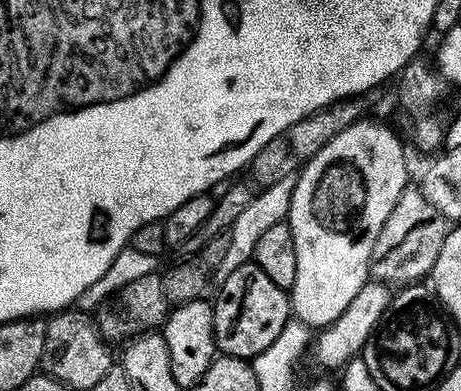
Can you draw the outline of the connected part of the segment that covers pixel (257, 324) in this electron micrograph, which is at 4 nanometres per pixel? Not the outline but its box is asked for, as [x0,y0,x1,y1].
[212,262,289,361]

